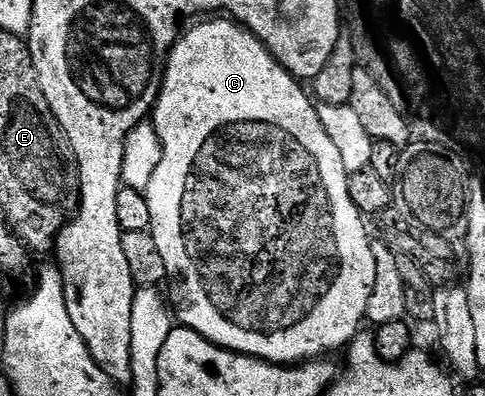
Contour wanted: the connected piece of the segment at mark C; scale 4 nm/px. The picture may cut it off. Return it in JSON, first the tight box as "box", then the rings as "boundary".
{"box":[144,16,376,364],"boundary":[[[214,16],[209,20],[198,20],[193,23],[194,26],[190,31],[183,33],[178,39],[178,43],[170,50],[170,57],[166,59],[164,73],[162,75],[162,89],[158,92],[158,100],[154,104],[152,111],[152,128],[160,136],[162,141],[162,159],[156,168],[156,172],[152,172],[152,180],[148,184],[148,188],[144,191],[148,200],[148,212],[150,213],[150,228],[149,231],[153,234],[156,240],[156,246],[159,249],[160,257],[164,260],[164,268],[166,269],[166,277],[168,285],[170,284],[170,294],[168,293],[169,301],[172,303],[173,313],[176,315],[183,327],[188,330],[195,330],[200,336],[204,336],[209,342],[215,342],[216,345],[222,346],[226,350],[235,350],[238,354],[249,354],[252,358],[263,358],[265,362],[276,362],[279,364],[301,364],[307,360],[318,360],[329,350],[341,351],[343,348],[349,347],[350,341],[360,333],[360,327],[363,325],[366,317],[366,309],[368,308],[368,299],[372,297],[372,284],[376,284],[376,259],[372,257],[372,235],[366,231],[367,219],[356,208],[356,204],[352,204],[352,196],[348,192],[348,180],[350,175],[346,173],[344,163],[340,161],[340,151],[337,150],[336,144],[332,144],[332,139],[328,137],[328,132],[324,132],[324,124],[320,124],[320,116],[316,112],[314,102],[311,95],[302,91],[303,83],[294,75],[289,74],[283,66],[277,62],[275,58],[266,50],[264,45],[254,33],[245,26],[238,25],[237,22],[226,16]]]}

